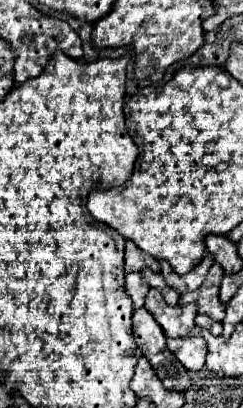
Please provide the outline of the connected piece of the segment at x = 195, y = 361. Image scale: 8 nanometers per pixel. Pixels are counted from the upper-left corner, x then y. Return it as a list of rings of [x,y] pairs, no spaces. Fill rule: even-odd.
[[[190,335],[190,337],[180,337],[180,339],[168,339],[168,349],[178,357],[178,361],[190,369],[198,371],[204,367],[204,357],[208,353],[206,343],[202,341],[200,335]]]

